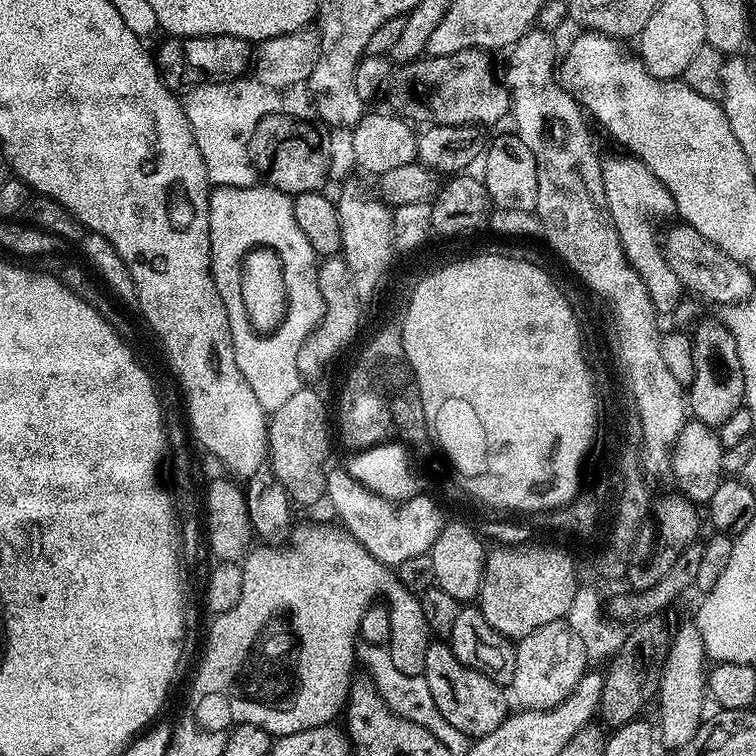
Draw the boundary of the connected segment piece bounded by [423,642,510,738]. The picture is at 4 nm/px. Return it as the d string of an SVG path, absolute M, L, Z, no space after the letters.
M432 642L426 650L426 666L423 678L430 686L434 703L442 717L462 734L479 738L498 730L502 722L510 715L508 700L504 697L505 689L478 670L466 666L452 652L451 643Z

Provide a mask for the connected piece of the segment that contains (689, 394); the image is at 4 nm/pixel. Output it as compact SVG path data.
M700 320L696 329L691 329L692 357L694 358L694 376L692 383L686 388L686 408L701 424L708 425L716 430L730 418L744 404L744 375L742 374L742 362L738 358L738 350L734 342L732 329L721 320Z

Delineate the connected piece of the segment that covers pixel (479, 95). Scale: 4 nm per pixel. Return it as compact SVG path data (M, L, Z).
M472 48L458 54L428 56L412 64L399 65L386 84L387 107L416 126L498 123L503 116L505 119L509 115L510 97L507 87L492 73L488 56L487 51Z

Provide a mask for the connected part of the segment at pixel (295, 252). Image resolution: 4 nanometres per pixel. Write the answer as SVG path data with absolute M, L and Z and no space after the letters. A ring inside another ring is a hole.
M271 186L260 187L213 187L208 194L208 217L212 277L226 306L234 358L238 362L238 370L242 370L242 378L250 382L250 390L254 390L265 412L271 414L302 386L299 350L308 335L319 328L324 318L324 303L322 290L318 290L318 257L314 246L310 246L310 241L306 239L306 234L302 234L299 229L298 222L294 222L292 197ZM263 244L272 245L283 259L291 299L283 325L268 336L262 336L251 328L246 306L241 301L241 277L246 249Z

